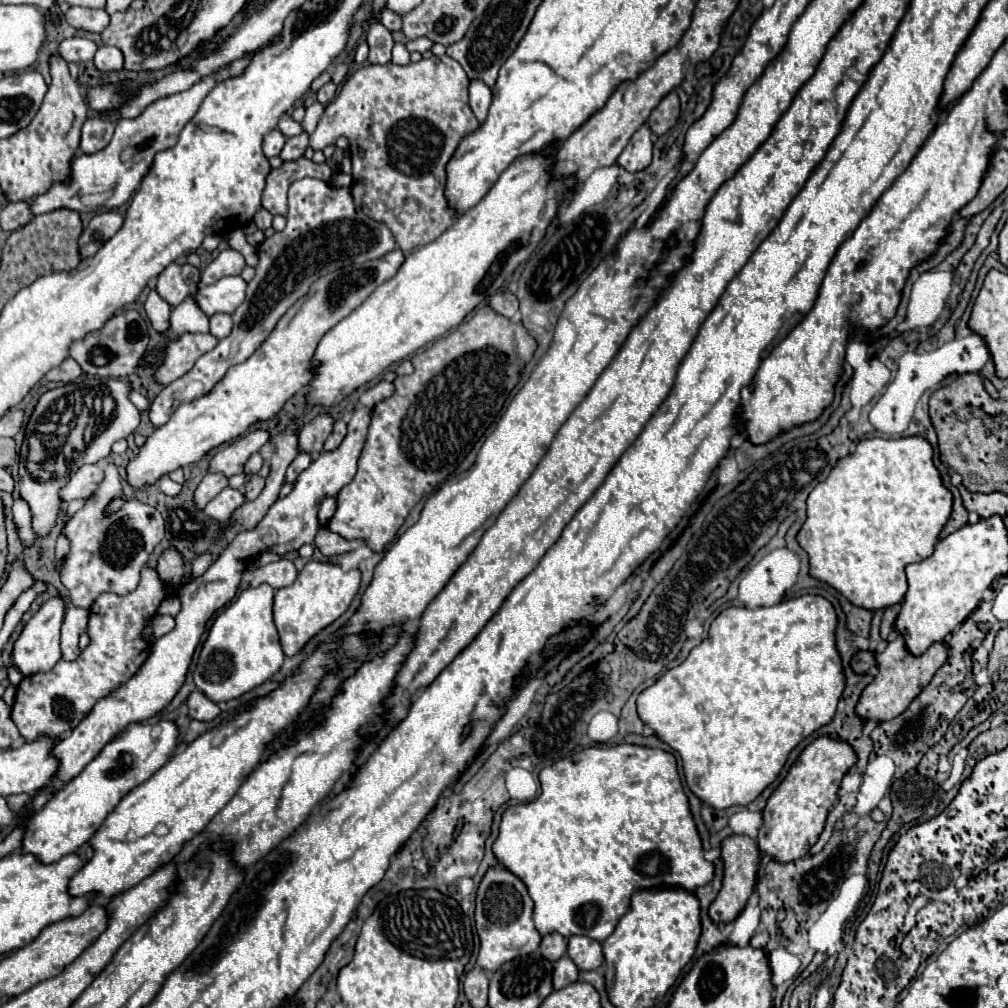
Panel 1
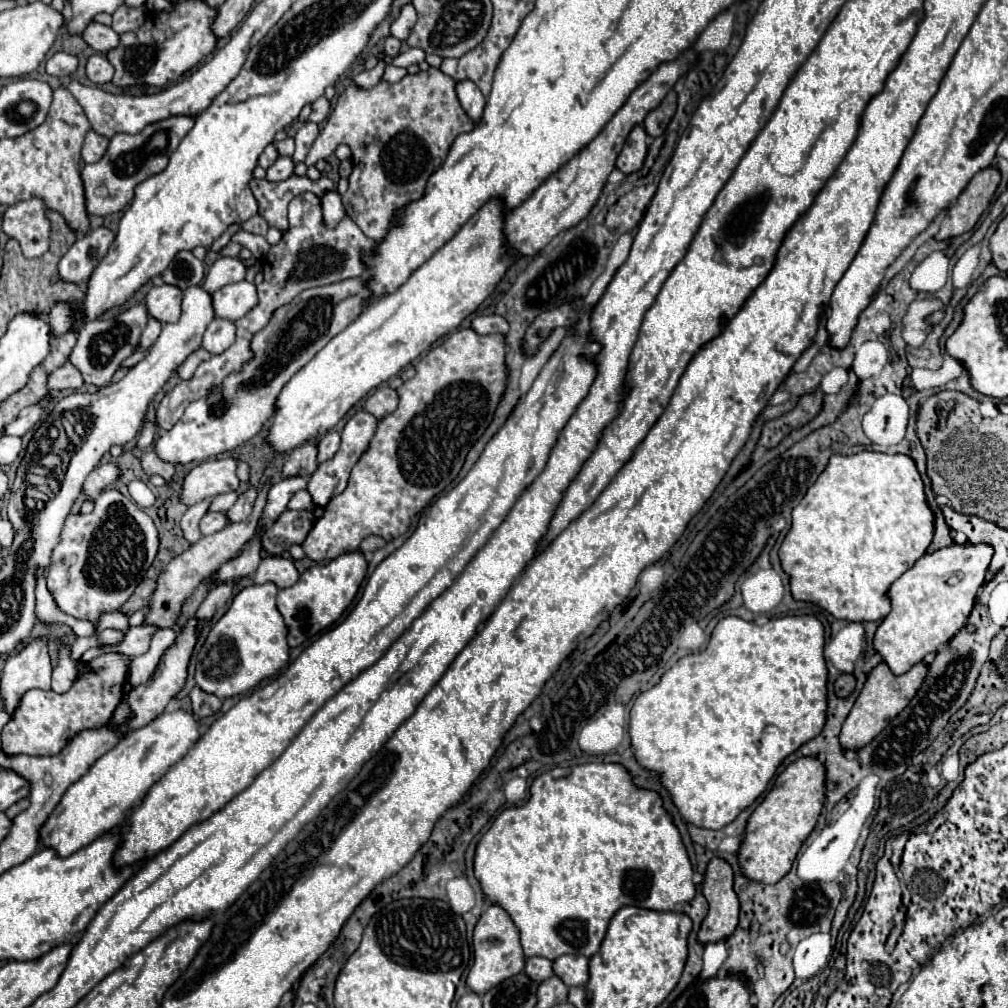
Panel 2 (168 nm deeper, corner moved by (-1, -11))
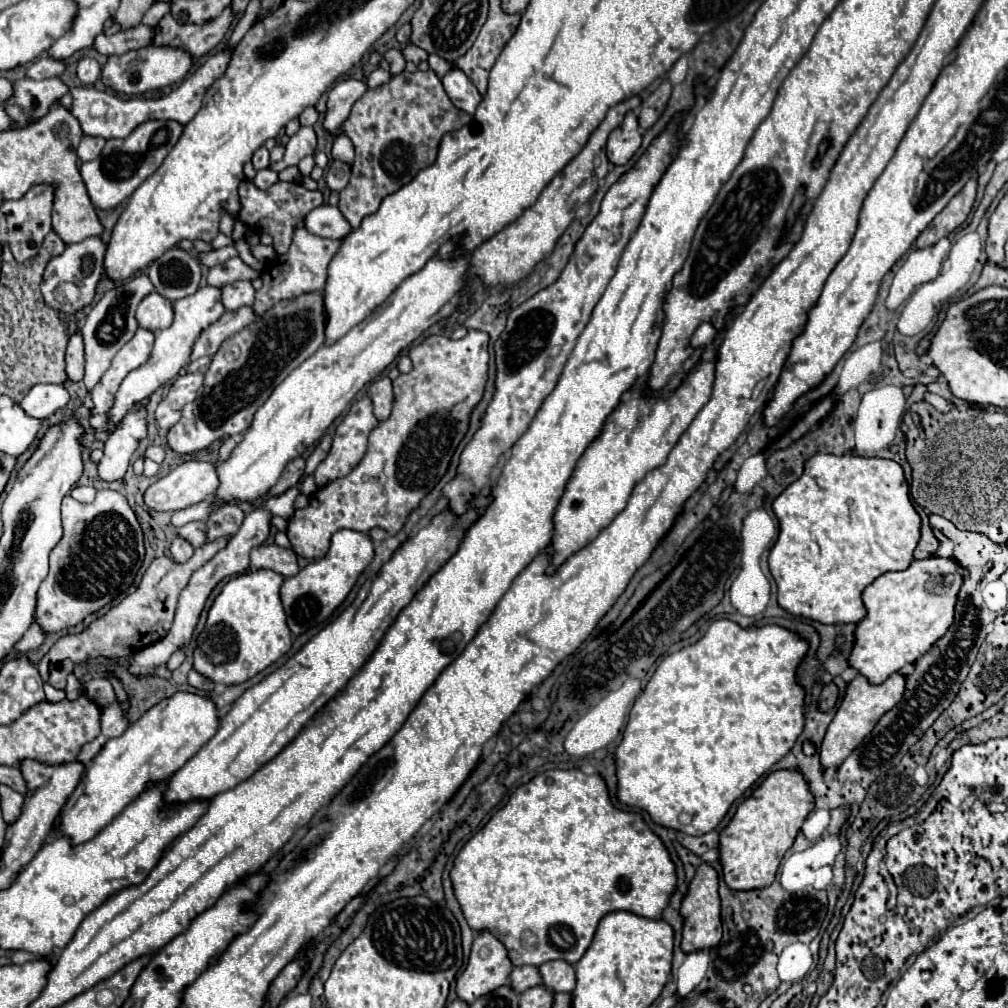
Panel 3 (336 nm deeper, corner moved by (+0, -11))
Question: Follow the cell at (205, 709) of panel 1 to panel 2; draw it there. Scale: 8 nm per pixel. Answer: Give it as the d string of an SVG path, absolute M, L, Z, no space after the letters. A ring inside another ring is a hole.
M195 686L189 696L191 696L191 702L193 702L193 714L197 718L211 716L211 714L215 714L221 708L221 700L215 694L203 692L199 686Z

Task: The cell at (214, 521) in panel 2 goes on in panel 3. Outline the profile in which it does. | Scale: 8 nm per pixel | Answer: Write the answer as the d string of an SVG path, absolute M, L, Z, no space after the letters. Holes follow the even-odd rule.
M190 522L182 528L178 528L178 534L182 538L188 538L188 542L192 542L192 546L202 546L206 542L206 524L204 522Z

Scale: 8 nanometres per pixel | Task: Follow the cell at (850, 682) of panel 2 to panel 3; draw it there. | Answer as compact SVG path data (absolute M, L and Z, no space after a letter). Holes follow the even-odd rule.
M830 682L830 684L824 686L824 690L822 690L822 694L820 694L820 700L818 700L820 710L830 710L830 708L834 708L834 706L836 706L836 700L838 700L838 686L836 686L834 682Z

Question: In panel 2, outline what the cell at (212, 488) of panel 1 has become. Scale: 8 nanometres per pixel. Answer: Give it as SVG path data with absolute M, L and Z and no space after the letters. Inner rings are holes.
M203 500L195 506L191 506L183 518L181 518L181 530L183 530L183 538L189 542L189 544L195 544L199 538L201 538L201 532L199 532L199 520L203 518L203 514L207 512L209 508L209 500Z

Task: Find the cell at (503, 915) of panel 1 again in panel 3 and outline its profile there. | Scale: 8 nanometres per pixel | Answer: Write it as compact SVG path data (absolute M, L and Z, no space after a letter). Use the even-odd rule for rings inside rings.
M480 930L474 938L468 966L456 980L456 992L464 1002L472 1004L476 998L508 984L512 968L506 946L488 930ZM482 946L490 948L488 958L480 954Z

